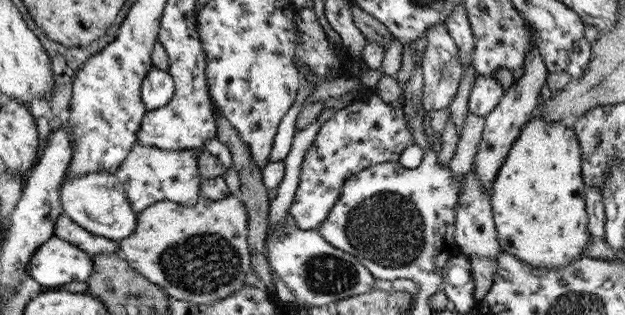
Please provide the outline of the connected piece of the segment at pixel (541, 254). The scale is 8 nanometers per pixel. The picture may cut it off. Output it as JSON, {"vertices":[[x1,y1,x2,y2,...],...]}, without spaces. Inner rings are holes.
{"vertices":[[532,115,502,158,492,182,490,204,502,252,538,270,566,266,582,257,582,248,592,240,586,227,585,196,574,130,562,122,546,122,542,116]]}

